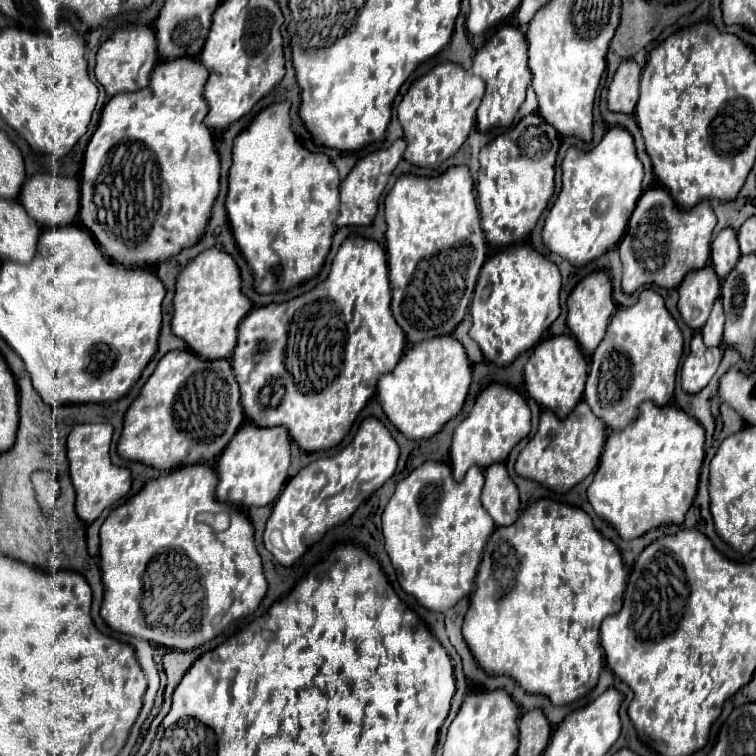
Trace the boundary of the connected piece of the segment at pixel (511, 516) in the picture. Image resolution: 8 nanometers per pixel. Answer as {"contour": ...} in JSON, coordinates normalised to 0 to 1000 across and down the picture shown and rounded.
{"contour":[[[653,612],[640,620],[643,639],[638,647],[638,668],[651,681],[656,694],[675,694],[688,679],[685,647],[669,626],[667,612]]]}

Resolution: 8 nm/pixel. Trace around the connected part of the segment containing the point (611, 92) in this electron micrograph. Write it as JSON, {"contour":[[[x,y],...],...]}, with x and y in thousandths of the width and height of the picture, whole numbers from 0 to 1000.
{"contour":[[[825,81],[804,118],[804,144],[817,149],[839,149],[844,136],[844,118],[847,118],[847,97],[849,89],[841,81]]]}

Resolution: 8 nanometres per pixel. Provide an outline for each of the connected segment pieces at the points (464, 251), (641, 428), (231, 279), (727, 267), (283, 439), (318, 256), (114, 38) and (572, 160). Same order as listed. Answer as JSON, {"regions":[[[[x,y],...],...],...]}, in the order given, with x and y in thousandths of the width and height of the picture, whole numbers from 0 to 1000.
{"regions":[[[[606,218],[579,234],[526,234],[511,261],[511,298],[524,427],[545,454],[595,443],[616,417],[646,332],[622,224]]],[[[854,530],[836,562],[802,581],[778,663],[825,713],[841,713],[884,689],[902,692],[923,647],[929,610],[931,565],[894,536],[868,538]]],[[[294,327],[270,329],[233,369],[228,438],[270,475],[302,475],[312,459],[312,433],[333,409],[333,398],[320,388],[320,364],[304,335]]],[[[960,300],[942,319],[942,332],[939,332],[942,353],[944,358],[950,358],[950,366],[958,369],[968,358],[976,343],[979,343],[979,327],[974,319],[974,306]]],[[[323,560],[288,607],[288,660],[315,671],[349,671],[368,660],[381,634],[384,575],[378,565],[341,565]]],[[[384,134],[360,136],[333,157],[333,163],[310,184],[307,213],[299,279],[310,316],[336,358],[339,385],[381,385],[389,377],[413,369],[426,356],[444,306],[450,234],[447,224],[431,205],[410,202],[392,184],[384,157]]],[[[169,33],[156,36],[127,73],[127,104],[140,118],[143,126],[156,126],[164,120],[183,120],[193,115],[196,99],[209,81],[209,52],[201,33]]],[[[807,168],[783,200],[754,194],[743,213],[743,253],[722,284],[717,319],[728,332],[770,353],[815,324],[849,258],[849,213],[841,205],[836,179],[823,168]]]]}

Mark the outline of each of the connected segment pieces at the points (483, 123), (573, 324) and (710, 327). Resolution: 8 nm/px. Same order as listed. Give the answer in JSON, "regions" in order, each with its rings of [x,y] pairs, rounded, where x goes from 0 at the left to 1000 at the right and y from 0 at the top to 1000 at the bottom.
{"regions":[[[[664,36],[656,46],[627,73],[624,97],[638,102],[643,110],[640,131],[632,142],[632,171],[646,173],[651,168],[675,168],[680,163],[680,152],[696,131],[696,115],[704,104],[698,91],[696,73],[696,52],[685,36]]],[[[786,358],[780,364],[775,364],[754,388],[751,393],[751,422],[749,430],[754,433],[757,443],[762,446],[762,451],[767,454],[767,459],[775,467],[783,467],[786,459],[791,459],[791,454],[796,451],[802,433],[807,427],[810,414],[815,411],[815,401],[810,396],[810,377],[807,377],[807,366],[799,358]]],[[[950,396],[944,401],[944,409],[942,409],[934,430],[929,433],[931,454],[937,459],[952,459],[955,440],[958,440],[958,406],[955,406],[955,396]]]]}

